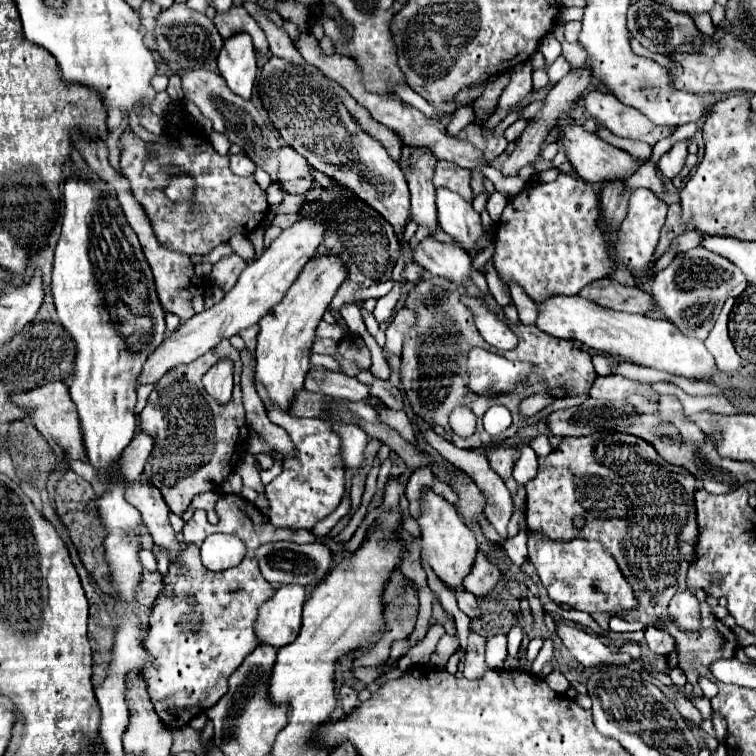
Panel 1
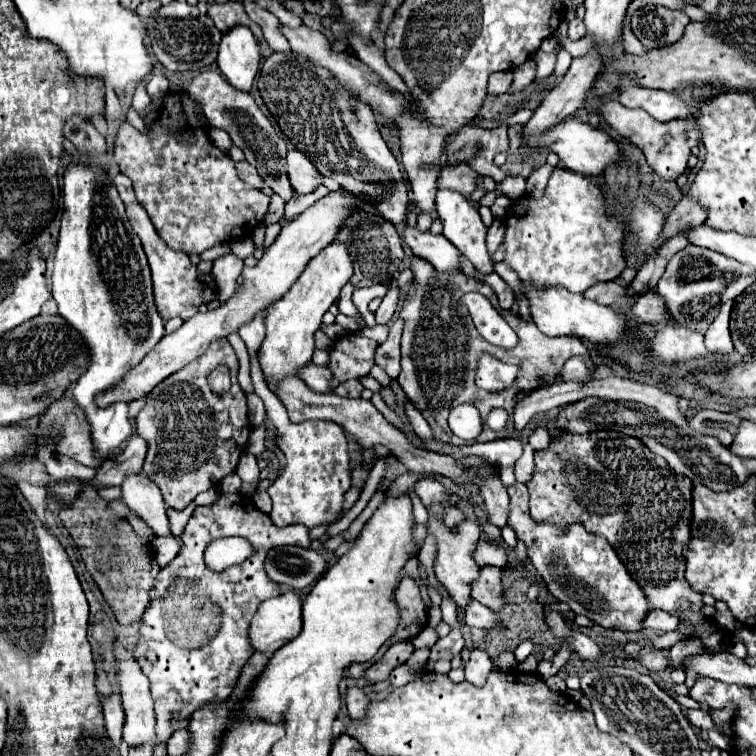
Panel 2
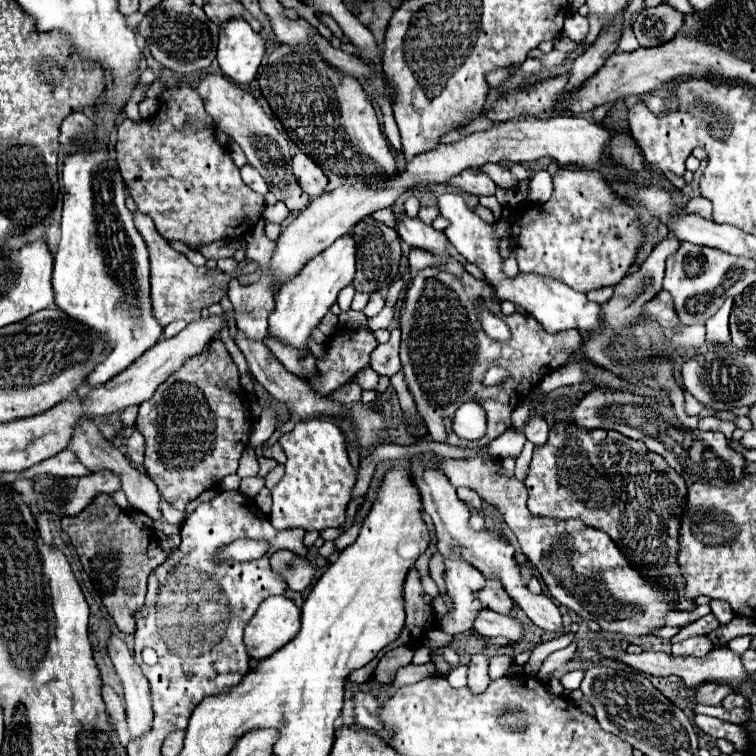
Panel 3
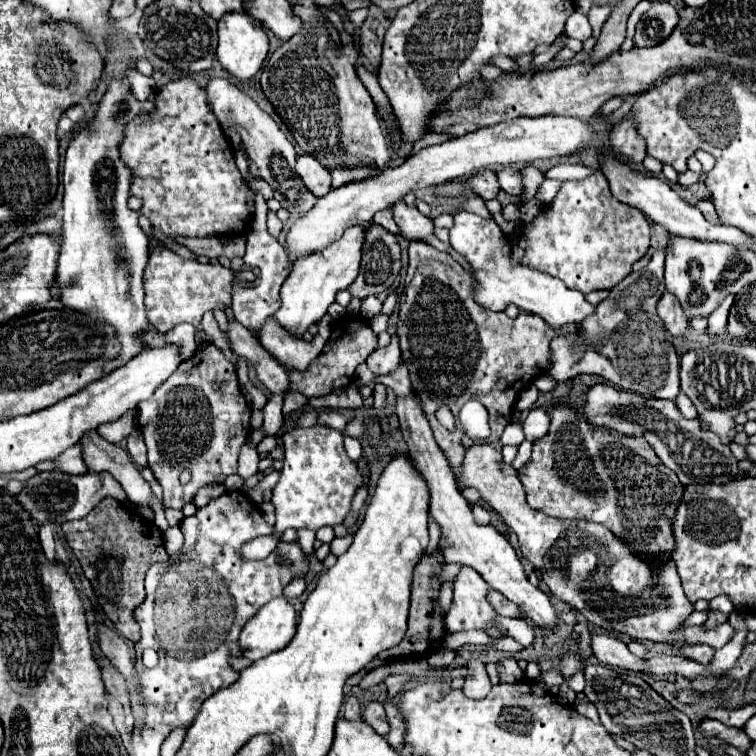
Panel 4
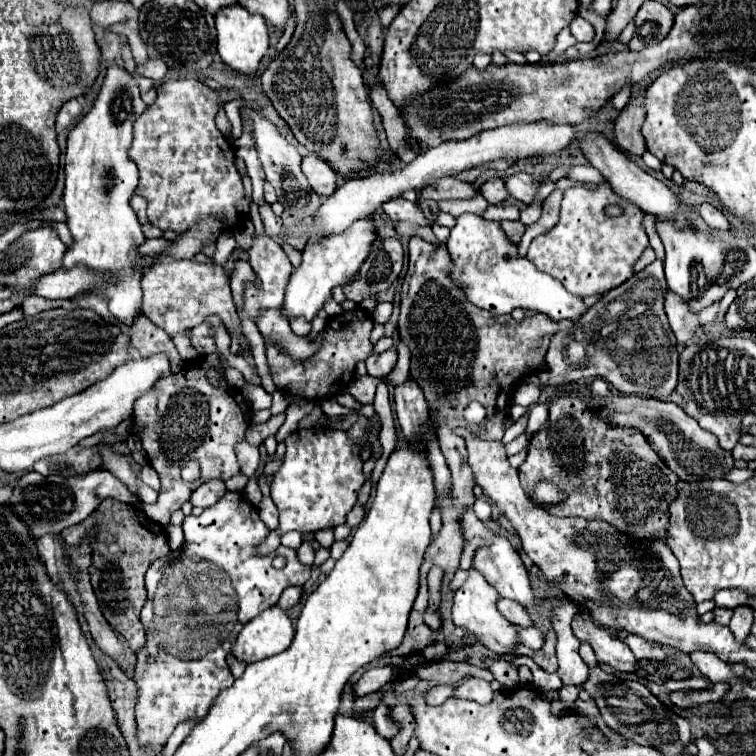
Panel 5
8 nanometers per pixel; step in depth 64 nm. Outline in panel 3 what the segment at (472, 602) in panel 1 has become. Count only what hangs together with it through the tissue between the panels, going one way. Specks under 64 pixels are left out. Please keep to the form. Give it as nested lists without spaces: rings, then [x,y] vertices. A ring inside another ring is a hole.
[[[488,608],[480,610],[476,614],[476,620],[474,620],[474,630],[478,634],[484,634],[484,636],[504,636],[508,640],[520,640],[522,638],[522,626],[520,622],[516,622],[514,618],[510,616],[502,616],[502,614],[496,614]]]

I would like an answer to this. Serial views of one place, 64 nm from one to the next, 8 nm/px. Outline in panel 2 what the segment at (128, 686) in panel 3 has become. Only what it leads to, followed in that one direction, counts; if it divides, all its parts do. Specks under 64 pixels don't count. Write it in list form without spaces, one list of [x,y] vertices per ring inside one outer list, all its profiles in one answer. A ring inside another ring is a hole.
[[[118,642],[114,644],[114,654],[120,662],[118,682],[126,712],[124,742],[132,748],[144,746],[146,742],[152,742],[156,738],[156,716],[150,698],[148,678],[142,674],[138,662],[128,656],[128,652]]]

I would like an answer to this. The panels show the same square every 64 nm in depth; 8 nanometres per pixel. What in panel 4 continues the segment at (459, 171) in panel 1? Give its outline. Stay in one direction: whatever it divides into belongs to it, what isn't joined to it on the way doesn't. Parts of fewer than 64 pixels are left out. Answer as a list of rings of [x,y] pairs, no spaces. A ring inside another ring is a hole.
[[[484,170],[484,172],[478,172],[478,174],[472,174],[464,180],[464,184],[480,198],[484,200],[490,200],[490,198],[496,198],[496,194],[500,192],[500,186],[496,184],[496,176],[494,172],[490,170]]]

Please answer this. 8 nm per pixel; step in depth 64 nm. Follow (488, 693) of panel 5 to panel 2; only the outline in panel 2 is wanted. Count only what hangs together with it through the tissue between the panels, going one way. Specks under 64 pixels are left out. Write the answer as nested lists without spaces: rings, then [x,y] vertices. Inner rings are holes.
[[[472,648],[470,658],[466,662],[466,680],[480,686],[484,684],[490,670],[492,670],[492,662],[488,652],[484,648]]]

